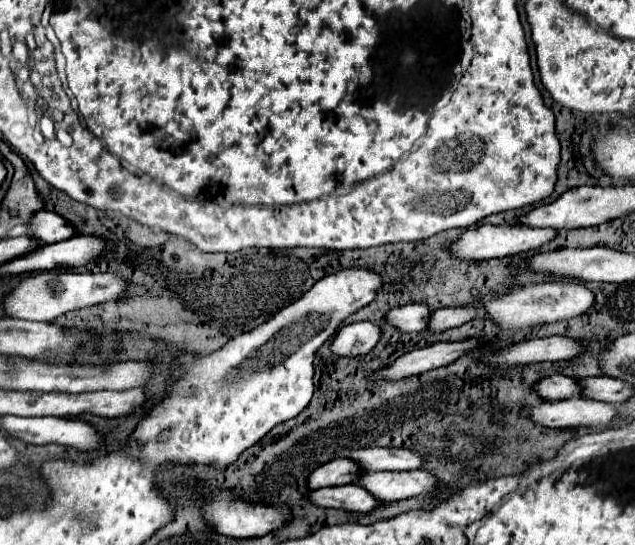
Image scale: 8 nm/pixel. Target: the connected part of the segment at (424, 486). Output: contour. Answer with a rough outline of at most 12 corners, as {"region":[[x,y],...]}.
{"region":[[424,470],[366,472],[354,482],[380,502],[432,492]]}

